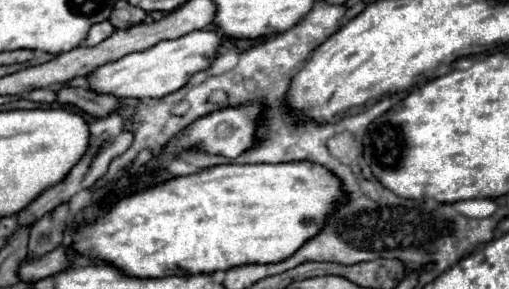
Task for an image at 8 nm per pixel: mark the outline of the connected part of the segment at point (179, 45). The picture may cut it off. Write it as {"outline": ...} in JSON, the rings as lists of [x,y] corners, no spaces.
{"outline":[[[196,30],[174,40],[162,40],[142,52],[126,54],[106,66],[98,66],[98,70],[86,76],[88,88],[96,94],[112,94],[116,98],[162,98],[182,88],[194,72],[206,70],[216,58],[218,46],[220,36],[212,30]]]}

